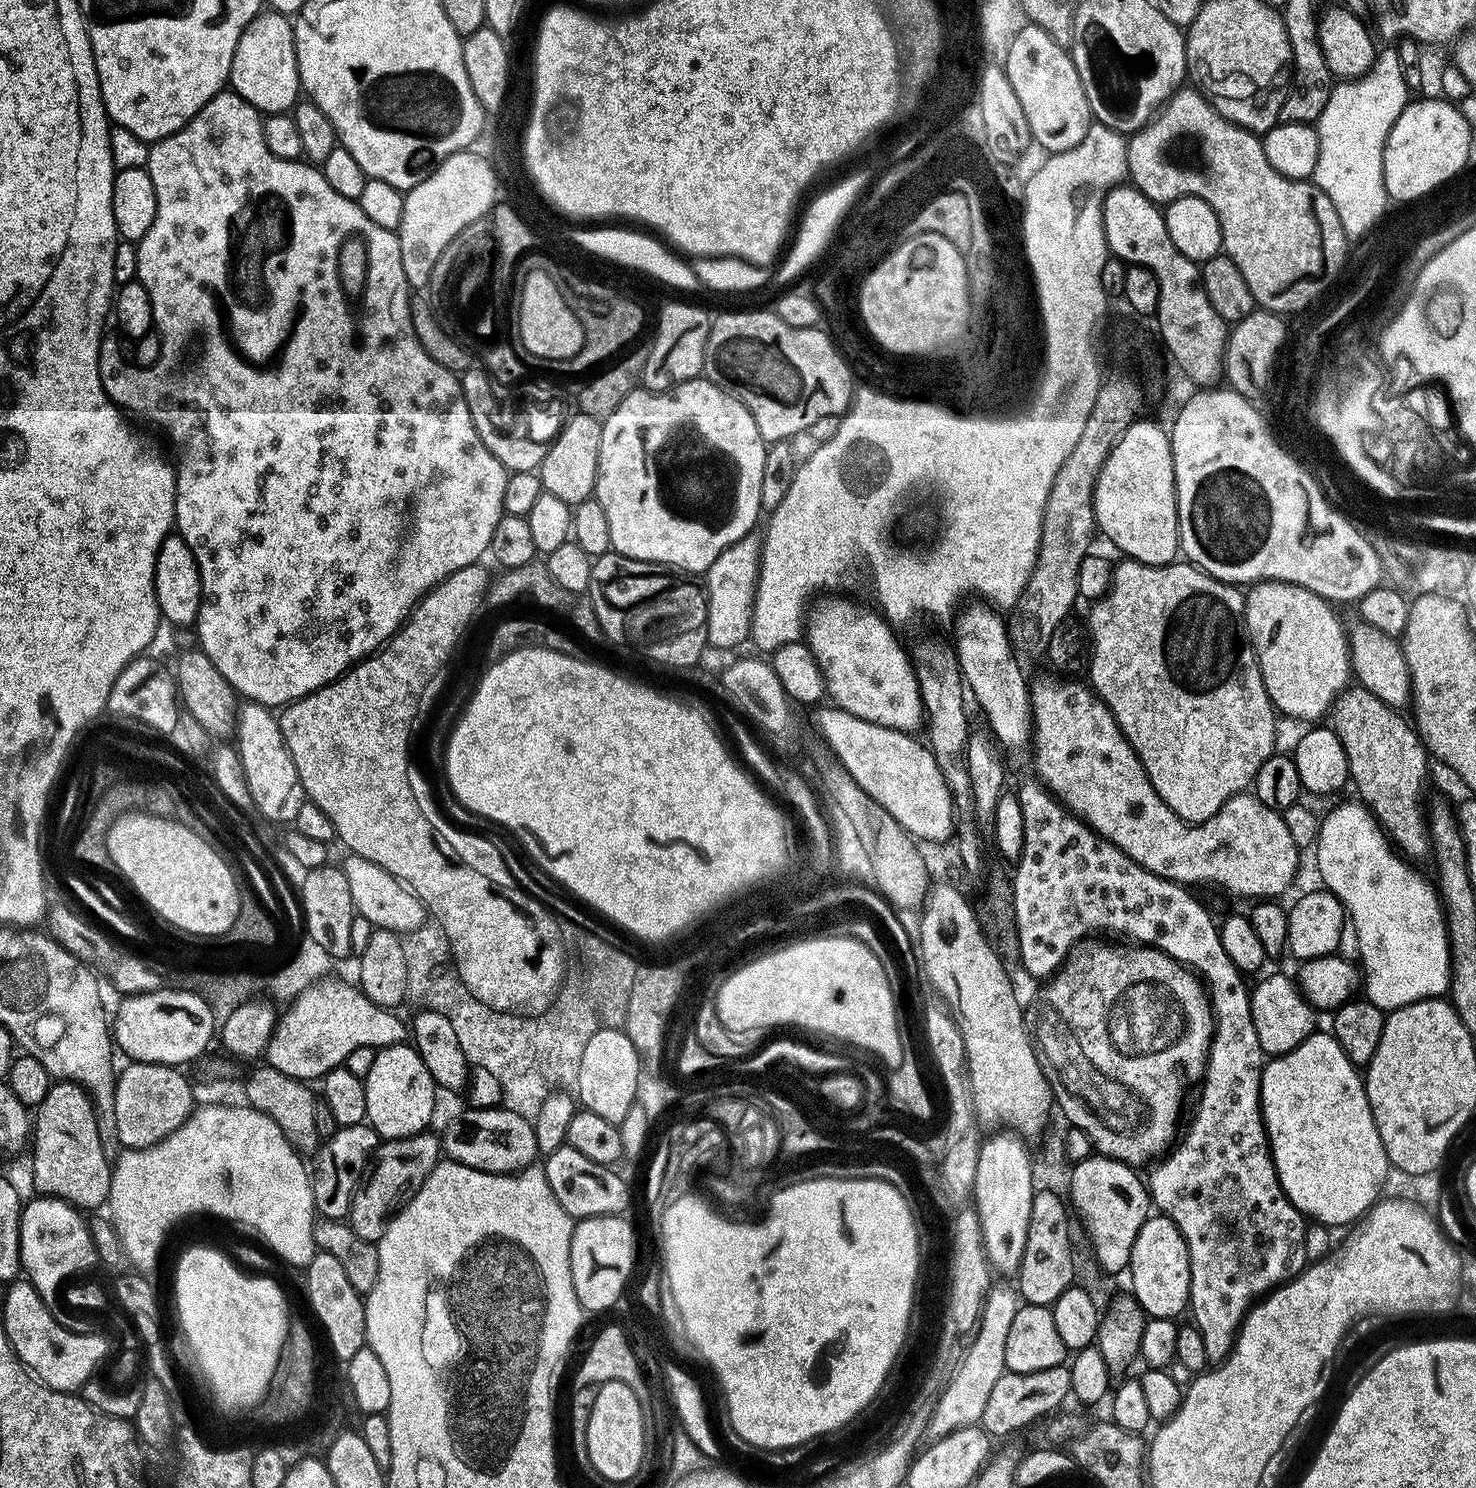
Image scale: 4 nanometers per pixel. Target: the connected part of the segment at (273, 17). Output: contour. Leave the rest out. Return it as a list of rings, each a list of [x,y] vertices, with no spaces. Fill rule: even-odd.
[[[261,10],[246,26],[246,30],[242,30],[242,38],[238,38],[228,78],[231,91],[250,102],[250,106],[254,106],[257,112],[288,112],[297,103],[302,92],[293,21],[283,12]]]

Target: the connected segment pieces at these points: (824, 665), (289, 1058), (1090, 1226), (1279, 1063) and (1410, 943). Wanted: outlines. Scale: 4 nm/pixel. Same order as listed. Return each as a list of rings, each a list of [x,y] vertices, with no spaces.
[[[824,600],[814,608],[806,616],[806,643],[824,676],[827,695],[830,698],[832,696],[831,703],[866,722],[874,722],[878,726],[886,726],[899,732],[915,733],[915,728],[919,724],[923,725],[926,720],[924,699],[920,696],[920,684],[916,680],[909,653],[906,650],[904,653],[892,634],[893,625],[879,611],[851,604],[848,600]]]
[[[330,977],[315,981],[289,1003],[290,1008],[284,1014],[281,1013],[265,1050],[264,1060],[269,1067],[282,1071],[282,1074],[290,1074],[296,1080],[313,1082],[314,1079],[323,1079],[330,1070],[341,1067],[358,1046],[379,1050],[407,1041],[410,1030],[407,1023],[396,1015],[398,1013],[372,1002],[359,987]]]
[[[1099,1154],[1087,1156],[1082,1162],[1072,1165],[1067,1191],[1070,1204],[1084,1223],[1092,1252],[1096,1255],[1095,1263],[1105,1274],[1123,1273],[1127,1269],[1134,1250],[1134,1238],[1138,1238],[1138,1230],[1142,1230],[1150,1215],[1148,1189],[1141,1173],[1139,1176],[1136,1172],[1139,1171],[1133,1165]]]
[[[1327,1031],[1313,1032],[1293,1052],[1271,1057],[1265,1063],[1260,1073],[1260,1112],[1264,1115],[1278,1182],[1305,1217],[1325,1226],[1351,1225],[1381,1199],[1390,1167],[1388,1155],[1366,1098],[1361,1073]]]
[[[1360,802],[1355,804],[1340,804],[1332,808],[1328,813],[1323,813],[1320,821],[1320,833],[1314,845],[1316,852],[1316,868],[1320,871],[1320,880],[1327,891],[1333,892],[1342,902],[1347,919],[1350,921],[1350,928],[1356,931],[1356,948],[1360,951],[1359,967],[1362,969],[1362,992],[1374,1006],[1378,1006],[1386,1014],[1393,1012],[1396,1008],[1410,1006],[1419,1000],[1434,1000],[1443,997],[1450,988],[1450,949],[1448,947],[1448,921],[1444,918],[1444,906],[1433,881],[1428,880],[1419,872],[1419,867],[1413,866],[1394,847],[1391,840],[1385,836],[1380,828],[1379,822],[1373,816],[1371,810]]]

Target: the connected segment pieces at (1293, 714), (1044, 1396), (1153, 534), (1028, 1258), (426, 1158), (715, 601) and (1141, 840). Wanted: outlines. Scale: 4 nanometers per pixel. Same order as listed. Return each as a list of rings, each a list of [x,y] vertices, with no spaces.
[[[1262,580],[1259,584],[1253,584],[1247,589],[1244,597],[1244,628],[1248,632],[1248,640],[1252,644],[1252,649],[1256,651],[1256,657],[1262,670],[1264,685],[1268,691],[1268,697],[1272,700],[1272,707],[1276,709],[1281,717],[1289,716],[1292,720],[1312,720],[1308,722],[1320,722],[1329,715],[1336,697],[1349,687],[1352,676],[1352,658],[1348,647],[1348,632],[1340,625],[1340,620],[1336,617],[1337,609],[1329,601],[1323,600],[1318,594],[1306,590],[1297,584],[1287,584],[1281,580]]]
[[[1064,1364],[1050,1366],[1046,1370],[1034,1370],[1034,1374],[1018,1374],[1005,1370],[1002,1378],[998,1378],[989,1400],[986,1401],[986,1410],[982,1410],[980,1424],[989,1437],[1008,1436],[1011,1432],[1034,1423],[1035,1420],[1043,1421],[1045,1417],[1059,1409],[1056,1407],[1064,1399],[1071,1396],[1072,1369]]]
[[[1137,418],[1125,430],[1122,438],[1110,450],[1110,454],[1100,467],[1096,479],[1096,489],[1092,505],[1096,515],[1096,527],[1116,548],[1124,551],[1130,560],[1143,564],[1171,564],[1177,559],[1180,547],[1180,527],[1176,513],[1176,487],[1174,486],[1174,462],[1172,461],[1172,441],[1152,420]]]
[[[1041,1187],[1032,1193],[1032,1205],[1028,1215],[1026,1246],[1020,1253],[1018,1296],[1023,1303],[1034,1306],[1050,1306],[1068,1288],[1073,1287],[1078,1276],[1078,1264],[1072,1257],[1072,1228],[1068,1225],[1070,1208],[1065,1197],[1059,1192]]]
[[[432,1130],[381,1142],[376,1147],[374,1159],[371,1161],[371,1171],[357,1188],[346,1217],[356,1238],[379,1242],[382,1234],[386,1234],[394,1213],[414,1198],[422,1182],[426,1182],[426,1178],[435,1170],[437,1164],[441,1163],[441,1160],[442,1140],[437,1133],[435,1136]]]
[[[757,535],[740,539],[714,560],[704,576],[707,602],[707,638],[711,649],[730,650],[751,637],[752,608],[760,572],[761,539]]]
[[[1068,678],[1061,682],[1056,680],[1040,680],[1037,684],[1033,683],[1030,688],[1032,698],[1032,727],[1034,729],[1034,752],[1036,748],[1036,772],[1041,784],[1074,815],[1080,817],[1084,823],[1090,825],[1101,840],[1109,840],[1114,846],[1118,846],[1118,850],[1122,850],[1130,858],[1134,858],[1134,862],[1138,862],[1146,870],[1150,870],[1154,874],[1158,874],[1167,880],[1174,880],[1178,884],[1185,886],[1196,886],[1192,884],[1213,884],[1216,888],[1221,888],[1224,892],[1229,892],[1232,896],[1256,896],[1252,898],[1280,898],[1280,895],[1287,890],[1292,884],[1292,879],[1296,876],[1296,867],[1300,864],[1301,849],[1296,847],[1294,838],[1290,838],[1290,830],[1286,830],[1286,822],[1281,813],[1270,810],[1270,806],[1262,803],[1254,794],[1241,794],[1239,796],[1231,796],[1222,806],[1222,810],[1218,810],[1218,814],[1214,814],[1214,818],[1210,818],[1204,824],[1187,824],[1182,818],[1178,818],[1178,814],[1174,814],[1174,810],[1170,810],[1170,806],[1166,806],[1166,802],[1162,802],[1162,798],[1158,798],[1158,794],[1154,790],[1154,786],[1150,786],[1150,778],[1146,778],[1146,770],[1142,766],[1142,762],[1138,758],[1138,754],[1134,754],[1134,750],[1130,746],[1130,742],[1122,734],[1122,730],[1118,726],[1118,722],[1114,718],[1114,714],[1110,714],[1110,710],[1106,707],[1099,696],[1092,691],[1087,683],[1076,684],[1075,679]]]

